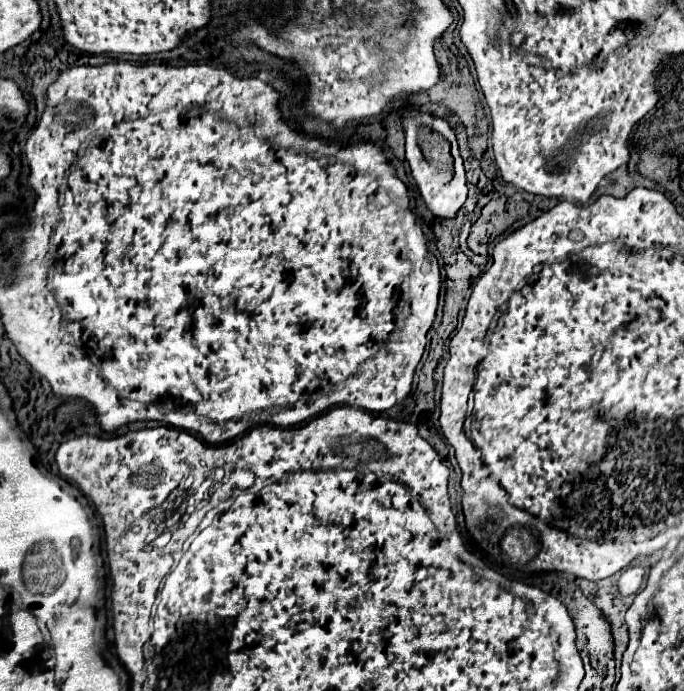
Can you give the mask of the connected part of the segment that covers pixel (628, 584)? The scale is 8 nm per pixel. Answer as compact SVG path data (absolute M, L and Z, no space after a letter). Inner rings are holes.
M629 566L621 578L619 578L619 592L621 596L631 596L639 590L643 580L643 568L641 566Z

